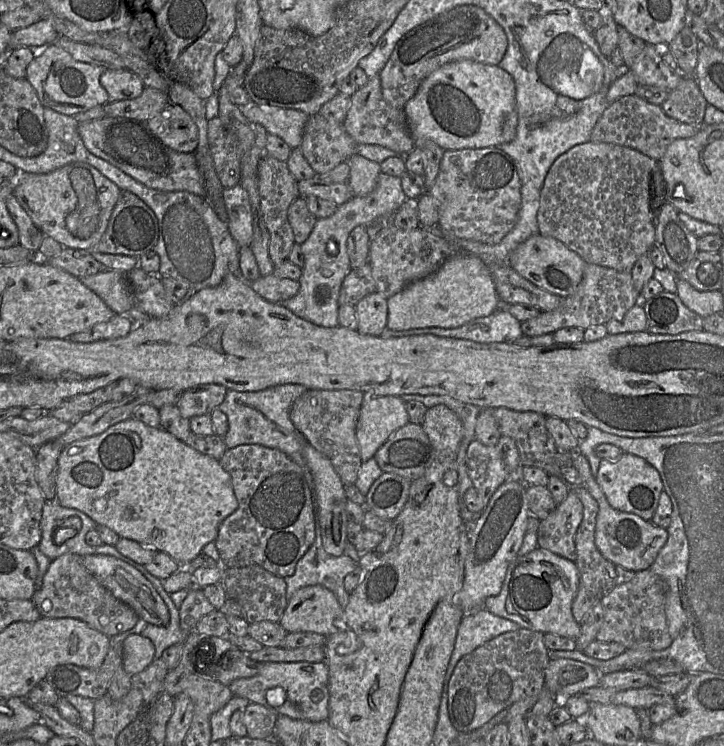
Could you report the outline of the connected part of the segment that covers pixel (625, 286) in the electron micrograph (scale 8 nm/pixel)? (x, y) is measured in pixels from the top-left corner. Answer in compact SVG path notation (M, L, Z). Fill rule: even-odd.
M586 263L583 279L575 292L562 297L561 304L552 311L540 312L536 317L521 322L523 335L534 337L553 334L566 327L587 329L591 326L606 324L611 319L621 320L627 310L640 301L640 294L634 288L630 272L622 272L613 268Z

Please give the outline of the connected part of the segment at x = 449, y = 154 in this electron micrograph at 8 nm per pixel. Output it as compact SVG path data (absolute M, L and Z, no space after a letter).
M500 147L445 150L429 192L438 201L438 225L460 239L499 243L515 226L521 206L521 180L514 160Z

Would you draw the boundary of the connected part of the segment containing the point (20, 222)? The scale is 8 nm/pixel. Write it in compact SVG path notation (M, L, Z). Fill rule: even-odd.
M13 193L7 198L6 205L18 228L19 245L32 252L37 252L46 236L33 223Z

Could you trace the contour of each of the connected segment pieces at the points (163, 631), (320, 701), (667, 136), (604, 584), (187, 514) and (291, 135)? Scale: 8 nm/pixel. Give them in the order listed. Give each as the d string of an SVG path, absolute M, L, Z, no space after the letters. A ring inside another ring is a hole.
M143 573L143 575L153 584L167 605L170 613L170 622L168 625L157 626L148 623L141 632L141 635L153 642L155 646L155 658L160 659L166 648L175 644L183 644L191 631L181 628L179 607L174 604L170 594L161 588L159 581L146 573Z
M326 662L262 663L258 674L250 678L234 680L229 687L235 696L263 705L279 716L288 716L292 719L310 722L329 719L329 669ZM275 687L282 688L286 698L283 704L270 707L266 695L268 690Z
M631 94L617 99L604 110L592 130L591 140L627 146L660 161L674 140L693 137L700 129L700 126L682 123L668 117L661 106Z
M569 485L583 505L583 518L575 534L576 560L574 561L579 573L578 589L572 603L572 614L580 623L583 616L596 603L601 602L615 586L616 566L607 560L595 544L596 517L599 509L598 502L584 486Z
M133 417L99 435L63 447L58 461L55 501L84 512L121 538L167 553L182 566L200 555L206 544L215 542L223 520L238 508L231 476L219 461L198 452L163 428L148 426Z
M252 102L241 108L249 122L259 124L268 134L280 137L290 148L300 148L304 128L310 118L308 114L296 109L258 106Z

